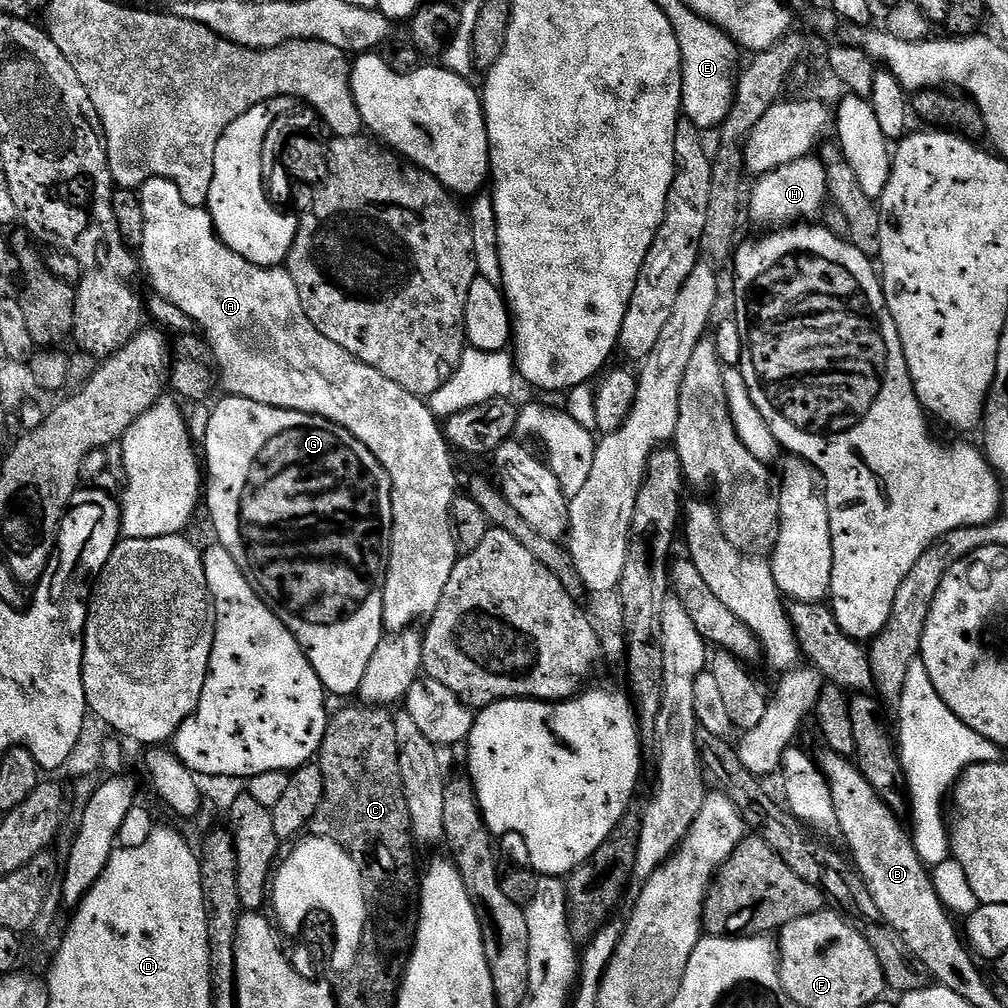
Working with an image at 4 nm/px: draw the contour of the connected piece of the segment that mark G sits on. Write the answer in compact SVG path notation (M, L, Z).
M225 395L223 399L212 404L210 426L206 426L206 434L202 441L202 456L206 461L206 506L208 502L208 516L212 519L213 530L216 531L215 539L226 550L230 550L230 554L234 554L234 562L238 562L238 566L252 581L256 591L272 605L276 617L288 627L290 634L294 634L310 666L314 666L318 678L324 683L325 693L355 697L362 686L362 678L366 675L366 666L369 665L370 658L378 649L380 640L386 636L382 598L392 541L390 478L382 462L378 462L378 458L374 458L374 454L370 454L370 450L366 450L366 446L362 446L362 442L358 442L358 438L354 438L350 430L326 418L295 412L289 408L275 408L241 396Z

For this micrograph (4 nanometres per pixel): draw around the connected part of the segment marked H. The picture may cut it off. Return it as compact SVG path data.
M803 156L800 160L790 162L778 170L768 172L755 181L756 189L746 200L746 216L756 224L768 224L771 220L784 220L780 222L808 222L819 217L824 209L826 201L829 199L828 178L822 162L815 156Z

